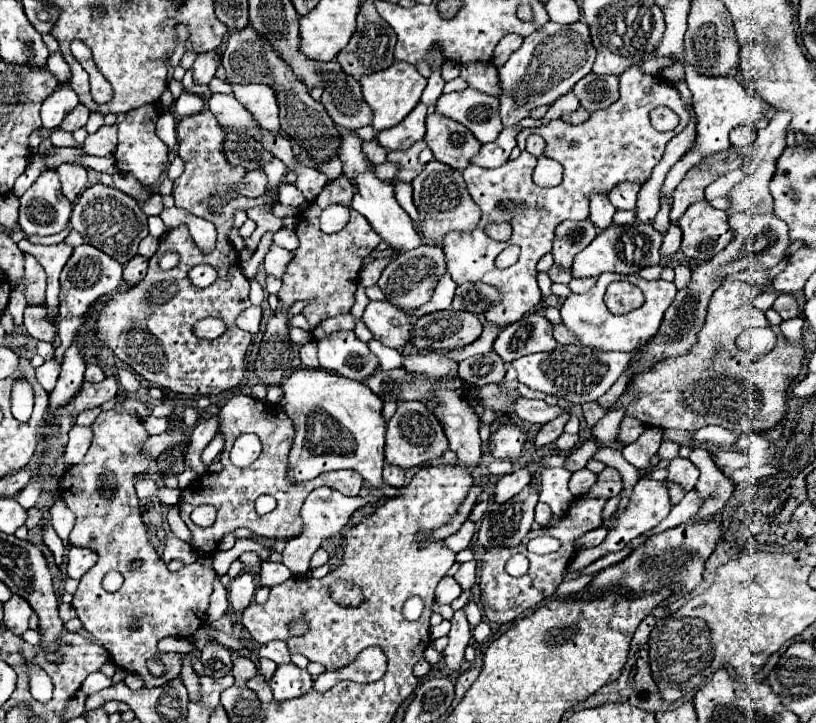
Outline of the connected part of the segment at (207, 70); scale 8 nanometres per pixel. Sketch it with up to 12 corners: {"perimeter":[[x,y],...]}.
{"perimeter":[[219,52],[199,54],[193,64],[195,84],[209,84]]}

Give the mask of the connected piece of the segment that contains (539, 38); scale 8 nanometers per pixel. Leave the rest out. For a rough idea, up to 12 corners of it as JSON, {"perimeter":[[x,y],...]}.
{"perimeter":[[547,22],[499,66],[503,126],[591,72],[585,22]]}

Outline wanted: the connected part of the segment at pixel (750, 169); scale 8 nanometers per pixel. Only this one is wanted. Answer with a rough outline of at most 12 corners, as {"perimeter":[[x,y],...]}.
{"perimeter":[[791,114],[757,132],[731,212],[773,214],[769,180],[785,150]]}

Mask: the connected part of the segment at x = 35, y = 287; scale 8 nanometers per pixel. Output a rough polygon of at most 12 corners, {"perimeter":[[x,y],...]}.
{"perimeter":[[25,254],[27,300],[41,302],[45,298],[45,272]]}

